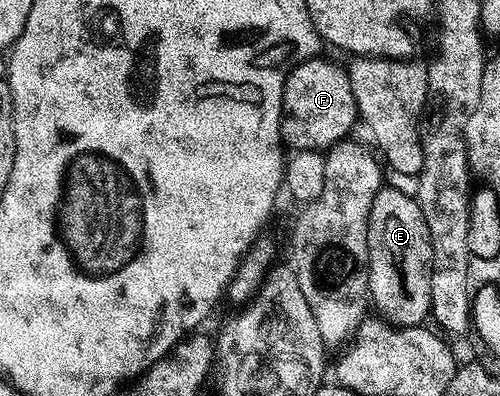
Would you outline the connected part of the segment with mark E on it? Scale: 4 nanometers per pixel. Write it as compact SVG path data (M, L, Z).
M389 186L381 187L376 193L366 230L366 246L368 247L368 294L371 307L376 308L375 315L379 319L401 328L415 328L425 323L424 315L429 315L432 306L432 243L430 230L426 226L426 218L422 218L422 210L418 206L415 195L408 195L402 189Z

